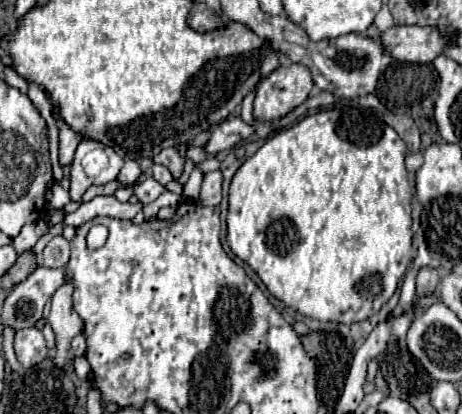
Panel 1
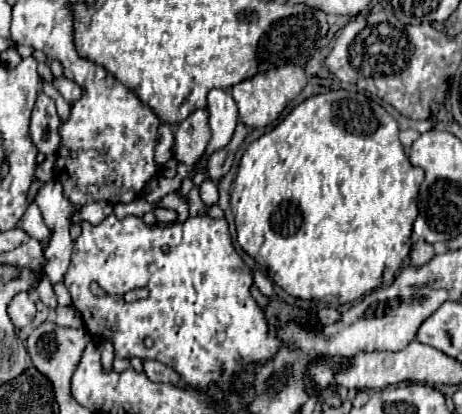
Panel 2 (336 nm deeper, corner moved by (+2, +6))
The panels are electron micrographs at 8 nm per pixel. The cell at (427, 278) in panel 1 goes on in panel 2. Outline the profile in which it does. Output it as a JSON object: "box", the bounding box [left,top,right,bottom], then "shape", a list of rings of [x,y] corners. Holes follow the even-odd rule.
{"box":[411,239,435,267],"shape":[[[419,239],[419,241],[413,245],[413,249],[411,249],[411,265],[421,267],[421,265],[425,265],[427,261],[431,261],[433,255],[435,255],[435,253],[433,253],[433,245],[429,245],[427,241]]]}

